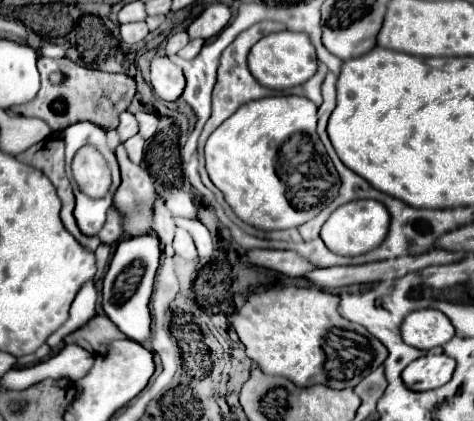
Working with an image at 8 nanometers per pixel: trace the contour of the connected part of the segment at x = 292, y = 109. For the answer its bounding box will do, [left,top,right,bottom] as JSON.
[206,95,318,231]

